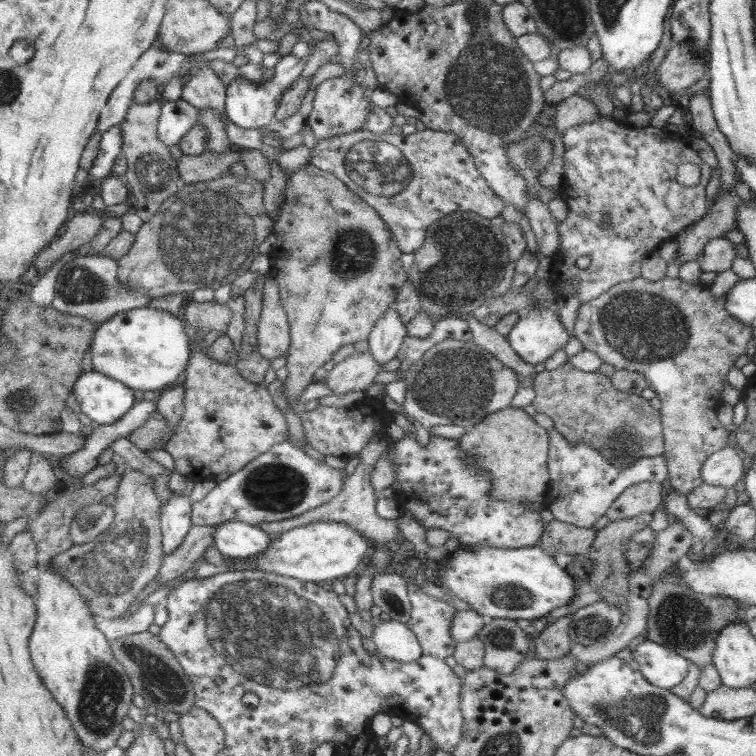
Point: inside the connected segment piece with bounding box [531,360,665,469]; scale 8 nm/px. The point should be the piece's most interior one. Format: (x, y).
(585, 406)

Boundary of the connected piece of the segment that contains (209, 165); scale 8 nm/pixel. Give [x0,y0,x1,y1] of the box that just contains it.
[177,147,240,184]

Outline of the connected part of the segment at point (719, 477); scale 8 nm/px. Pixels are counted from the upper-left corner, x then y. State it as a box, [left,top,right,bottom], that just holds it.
[701,446,744,489]

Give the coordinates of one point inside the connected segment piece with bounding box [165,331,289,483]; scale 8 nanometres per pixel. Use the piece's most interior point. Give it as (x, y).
(227, 422)

